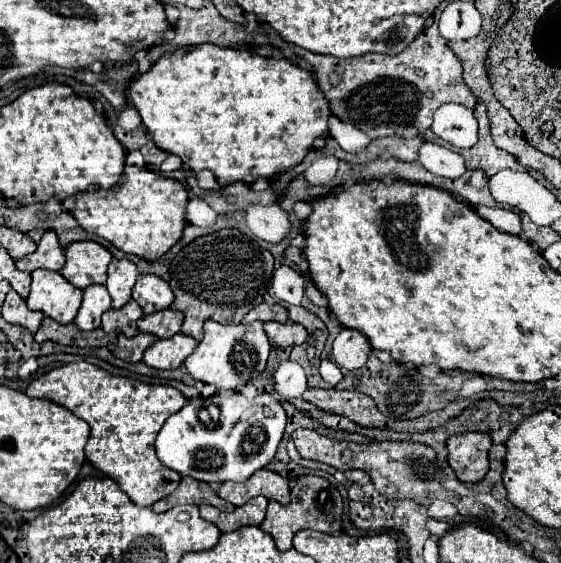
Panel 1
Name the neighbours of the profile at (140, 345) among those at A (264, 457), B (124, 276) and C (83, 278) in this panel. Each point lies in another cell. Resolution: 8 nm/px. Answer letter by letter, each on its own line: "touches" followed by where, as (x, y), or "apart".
A: apart
B: apart
C: apart

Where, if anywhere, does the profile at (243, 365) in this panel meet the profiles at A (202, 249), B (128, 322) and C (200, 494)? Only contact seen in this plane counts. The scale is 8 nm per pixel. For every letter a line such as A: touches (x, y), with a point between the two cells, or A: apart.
A: touches (217, 322)
B: apart
C: apart

